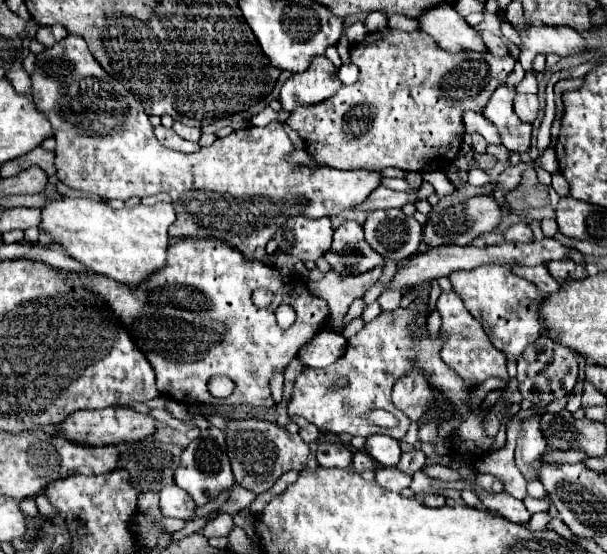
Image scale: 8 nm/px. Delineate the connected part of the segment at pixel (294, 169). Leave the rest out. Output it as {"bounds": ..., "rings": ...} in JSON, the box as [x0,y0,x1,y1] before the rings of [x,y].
{"bounds":[30,34,380,260],"rings":[[[68,34],[64,40],[50,48],[44,48],[36,56],[36,68],[30,76],[32,94],[36,106],[48,114],[56,134],[56,170],[58,178],[76,190],[92,192],[104,200],[120,198],[128,200],[132,196],[152,196],[158,192],[168,192],[172,196],[172,206],[176,210],[176,222],[168,228],[174,238],[220,238],[232,248],[240,250],[250,260],[262,260],[266,256],[266,244],[276,234],[276,230],[292,216],[336,216],[350,210],[366,200],[366,196],[378,188],[380,174],[370,170],[336,170],[336,168],[308,168],[298,166],[290,160],[290,152],[295,149],[284,126],[280,122],[270,122],[268,126],[250,126],[218,138],[212,146],[202,148],[196,154],[182,154],[162,146],[154,132],[148,114],[142,110],[140,102],[112,76],[108,76],[102,66],[90,54],[82,36]]]}

